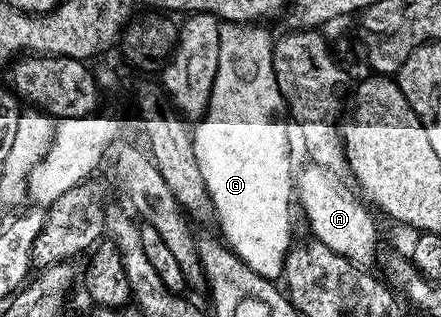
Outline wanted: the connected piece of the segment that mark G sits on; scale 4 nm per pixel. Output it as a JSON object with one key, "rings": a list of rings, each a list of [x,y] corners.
{"rings":[[[225,23],[221,27],[221,38],[219,39],[219,71],[215,71],[215,83],[211,87],[211,99],[205,108],[205,116],[196,122],[192,130],[193,146],[195,147],[195,159],[199,159],[199,171],[203,171],[203,179],[207,183],[207,191],[213,200],[216,220],[221,220],[221,229],[224,240],[230,246],[237,247],[240,241],[253,241],[249,249],[240,250],[239,256],[242,261],[247,262],[260,277],[277,279],[282,276],[282,269],[285,265],[285,257],[291,248],[289,240],[293,237],[293,225],[289,222],[289,204],[295,201],[295,173],[293,161],[289,158],[289,125],[285,122],[287,118],[287,106],[283,95],[279,91],[279,83],[275,79],[275,67],[273,66],[273,43],[274,38],[269,37],[265,29],[259,28],[256,24],[232,24]]]}

